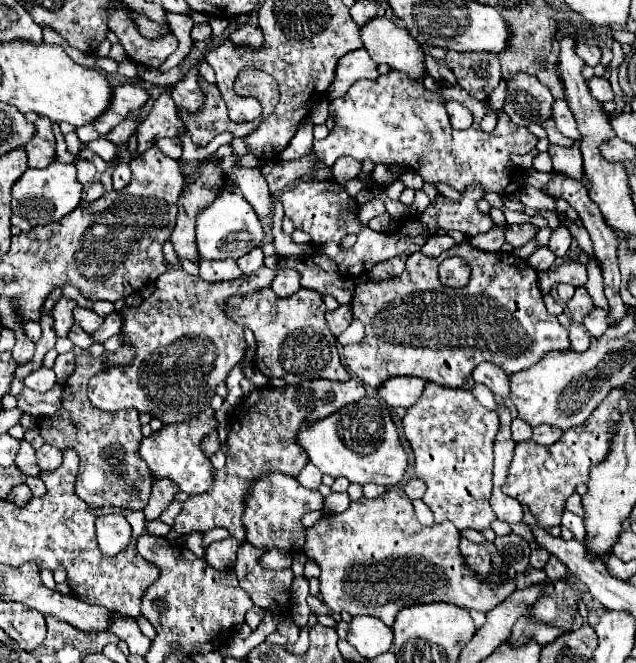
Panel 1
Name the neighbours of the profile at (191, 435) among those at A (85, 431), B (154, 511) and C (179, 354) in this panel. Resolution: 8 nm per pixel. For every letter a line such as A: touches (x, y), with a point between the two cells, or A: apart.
A: touches (144, 460)
B: touches (170, 481)
C: touches (189, 419)

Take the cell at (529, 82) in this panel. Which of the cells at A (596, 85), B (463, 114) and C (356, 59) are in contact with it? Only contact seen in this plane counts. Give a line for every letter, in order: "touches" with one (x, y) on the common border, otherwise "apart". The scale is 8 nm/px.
A: apart
B: apart
C: apart

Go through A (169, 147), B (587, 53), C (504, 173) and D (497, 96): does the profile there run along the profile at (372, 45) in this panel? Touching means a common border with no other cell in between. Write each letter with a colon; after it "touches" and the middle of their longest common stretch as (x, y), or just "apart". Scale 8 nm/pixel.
A: apart
B: apart
C: touches (407, 74)
D: apart

